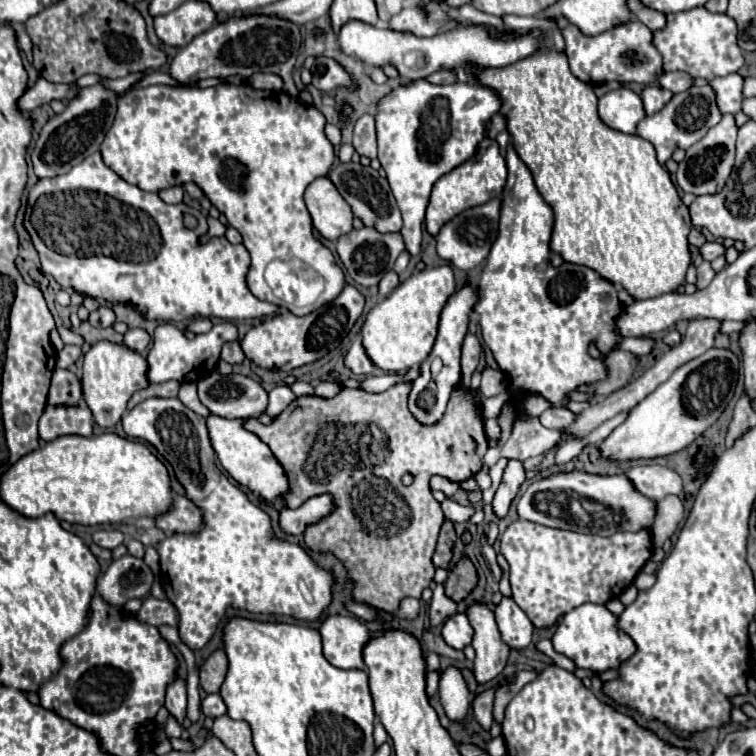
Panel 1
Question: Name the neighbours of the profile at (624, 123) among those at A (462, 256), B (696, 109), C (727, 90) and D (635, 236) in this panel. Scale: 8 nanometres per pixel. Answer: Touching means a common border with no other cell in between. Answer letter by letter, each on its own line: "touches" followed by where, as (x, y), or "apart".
A: apart
B: touches (638, 123)
C: apart
D: touches (608, 125)

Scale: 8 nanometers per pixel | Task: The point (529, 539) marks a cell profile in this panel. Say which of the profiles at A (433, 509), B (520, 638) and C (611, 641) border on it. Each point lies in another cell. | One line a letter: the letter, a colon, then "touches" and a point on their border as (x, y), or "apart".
A: apart
B: touches (523, 611)
C: touches (577, 607)

